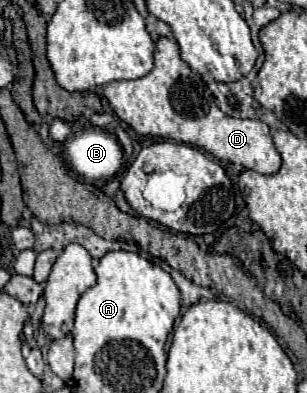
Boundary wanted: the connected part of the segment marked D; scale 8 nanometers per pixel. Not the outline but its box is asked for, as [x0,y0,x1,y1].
[104,37,282,175]

